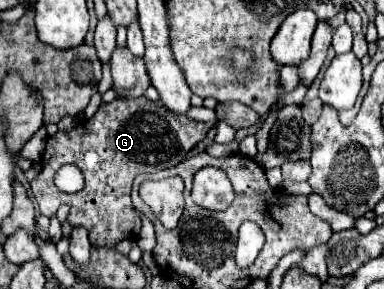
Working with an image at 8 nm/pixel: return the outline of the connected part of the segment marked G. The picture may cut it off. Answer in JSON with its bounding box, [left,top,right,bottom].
[31,97,211,247]

